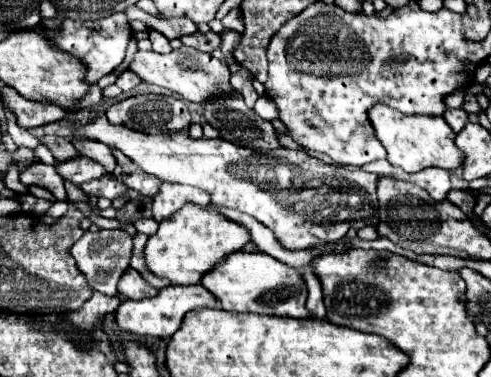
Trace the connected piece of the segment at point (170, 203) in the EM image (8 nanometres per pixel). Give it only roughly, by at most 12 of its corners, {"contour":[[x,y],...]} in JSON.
{"contour":[[162,182],[152,198],[152,216],[172,216],[186,202],[206,206],[196,187]]}

